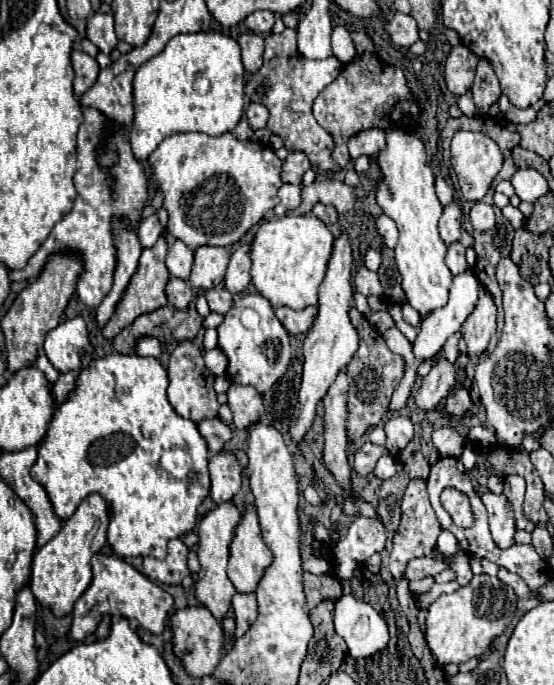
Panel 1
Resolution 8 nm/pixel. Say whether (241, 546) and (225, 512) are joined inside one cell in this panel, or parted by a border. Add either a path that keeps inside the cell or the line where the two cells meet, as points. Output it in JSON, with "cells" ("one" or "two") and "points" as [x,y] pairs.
{"cells":"two","points":[[237,592],[228,577],[227,568],[230,558],[230,545],[234,540],[236,527],[242,521],[244,511]]}

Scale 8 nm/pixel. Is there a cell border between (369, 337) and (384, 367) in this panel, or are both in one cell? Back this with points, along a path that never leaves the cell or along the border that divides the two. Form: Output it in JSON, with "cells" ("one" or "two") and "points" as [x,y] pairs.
{"cells":"one","points":[[372,355]]}

